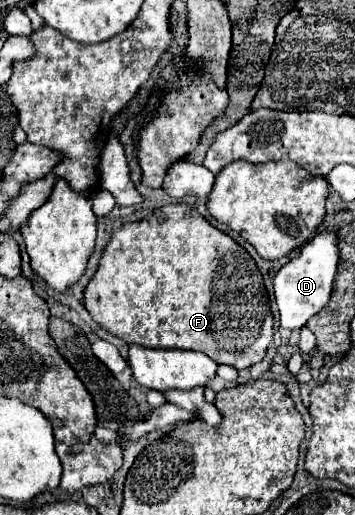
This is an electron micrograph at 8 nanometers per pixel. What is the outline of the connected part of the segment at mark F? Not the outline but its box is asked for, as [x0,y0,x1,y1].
[82,203,272,369]

